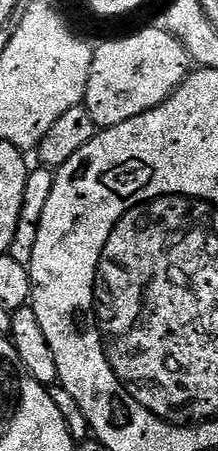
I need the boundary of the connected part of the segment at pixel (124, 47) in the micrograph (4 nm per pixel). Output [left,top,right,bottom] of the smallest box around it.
[83,26,191,128]

